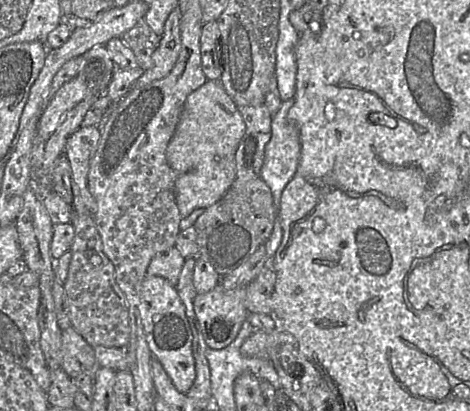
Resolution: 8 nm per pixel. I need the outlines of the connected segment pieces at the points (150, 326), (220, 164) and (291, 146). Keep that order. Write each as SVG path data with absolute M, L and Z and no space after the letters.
M146 275L141 286L141 312L143 329L151 353L161 363L177 391L186 394L196 377L194 335L176 287L164 278Z
M218 80L205 82L187 96L176 130L166 148L166 159L175 176L175 201L182 217L215 204L230 188L236 179L235 153L245 131L245 122L237 105Z
M293 99L283 101L272 117L271 138L265 147L260 178L270 188L278 203L281 192L294 176L300 157L300 139L297 127L287 118Z

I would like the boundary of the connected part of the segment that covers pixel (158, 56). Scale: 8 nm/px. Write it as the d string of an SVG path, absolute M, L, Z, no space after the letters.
M178 8L169 14L159 44L152 54L153 65L136 80L133 88L142 87L154 80L165 77L175 65L181 49L181 16L182 14Z

